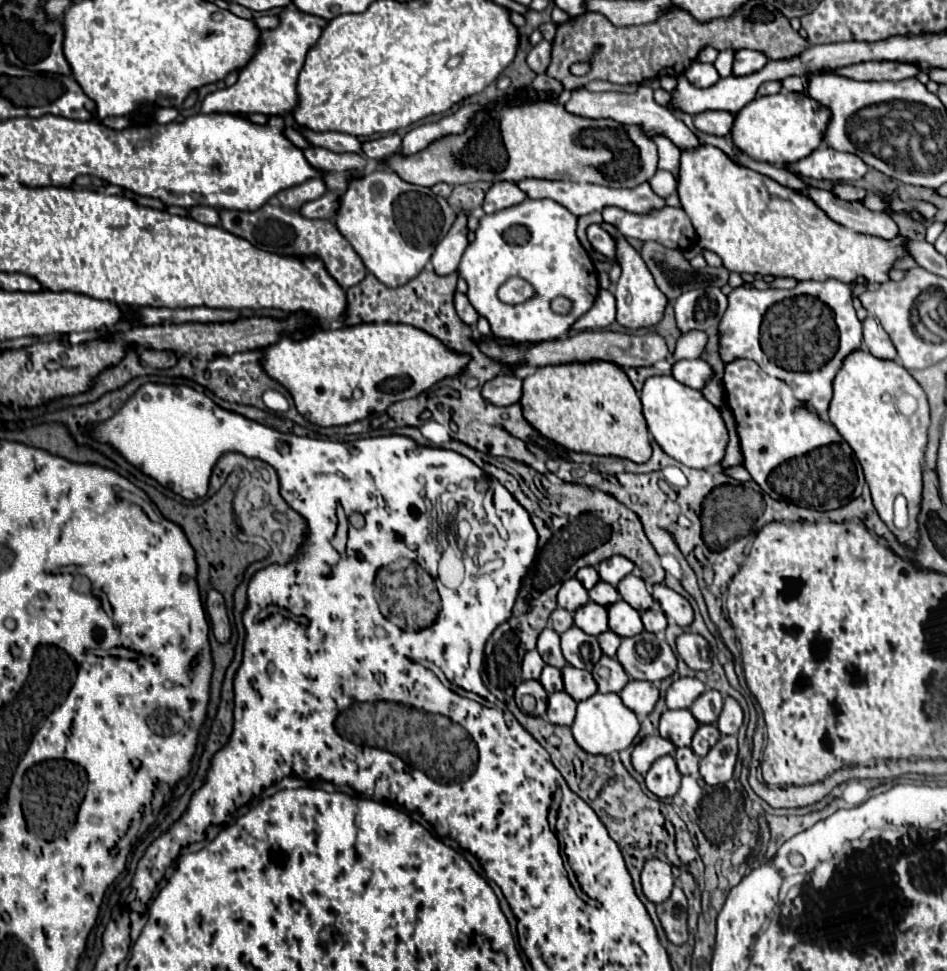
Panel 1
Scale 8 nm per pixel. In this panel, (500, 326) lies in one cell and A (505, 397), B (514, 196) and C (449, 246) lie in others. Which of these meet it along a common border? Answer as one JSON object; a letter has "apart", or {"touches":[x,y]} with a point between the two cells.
{"A":"apart","B":{"touches":[507,207]},"C":{"touches":[462,256]}}

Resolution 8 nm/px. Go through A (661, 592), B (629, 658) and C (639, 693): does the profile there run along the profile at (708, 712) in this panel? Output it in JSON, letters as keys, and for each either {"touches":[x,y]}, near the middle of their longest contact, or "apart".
{"A":"apart","B":"apart","C":"apart"}

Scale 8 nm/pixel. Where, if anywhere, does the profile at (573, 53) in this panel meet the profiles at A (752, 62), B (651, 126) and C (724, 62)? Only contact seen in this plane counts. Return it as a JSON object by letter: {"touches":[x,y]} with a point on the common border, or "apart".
{"A":{"touches":[754,49]},"B":{"touches":[576,89]},"C":{"touches":[726,50]}}

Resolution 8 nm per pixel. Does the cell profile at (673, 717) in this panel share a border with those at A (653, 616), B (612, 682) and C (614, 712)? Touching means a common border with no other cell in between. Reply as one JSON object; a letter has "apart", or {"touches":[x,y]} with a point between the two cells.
{"A":"apart","B":"apart","C":"apart"}

